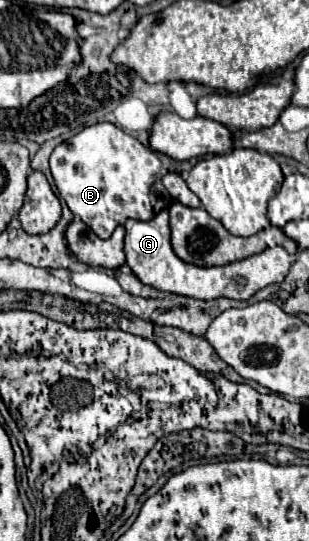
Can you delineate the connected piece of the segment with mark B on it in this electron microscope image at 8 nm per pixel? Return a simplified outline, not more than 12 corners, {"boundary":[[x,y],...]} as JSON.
{"boundary":[[113,123],[51,153],[67,207],[99,239],[171,203],[157,153]]}

